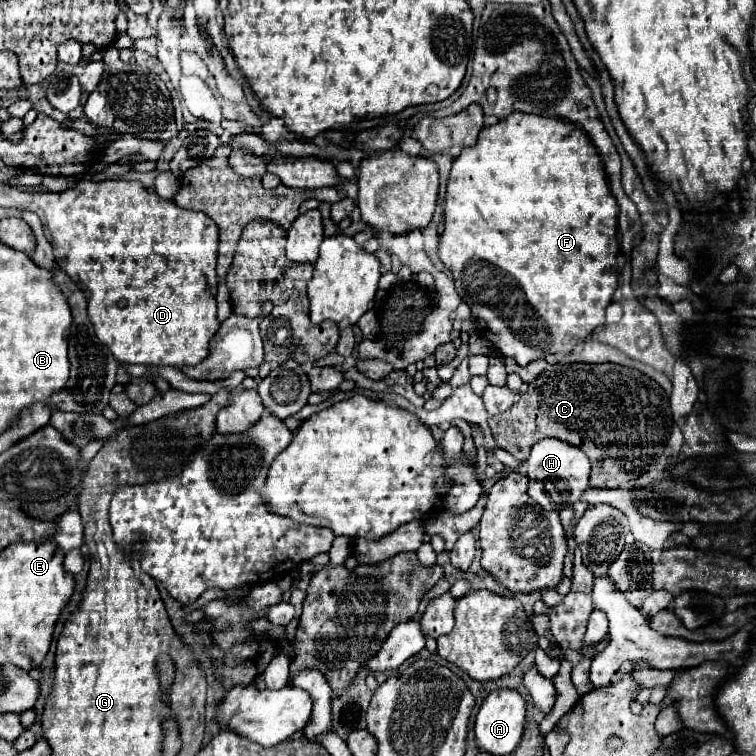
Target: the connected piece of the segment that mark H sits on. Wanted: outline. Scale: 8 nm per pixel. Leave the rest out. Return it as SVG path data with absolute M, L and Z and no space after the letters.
M542 439L532 447L532 453L530 453L530 459L526 461L524 471L530 479L528 495L544 509L562 511L564 507L574 505L584 493L584 489L588 487L590 461L582 449L570 443L564 443L558 439Z

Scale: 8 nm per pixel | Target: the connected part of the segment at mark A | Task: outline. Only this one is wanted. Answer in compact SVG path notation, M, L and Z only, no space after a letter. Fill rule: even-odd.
M514 689L492 691L484 699L484 703L476 715L474 731L476 731L478 747L490 755L510 755L522 739L524 719L526 719L526 699L518 691L514 691Z

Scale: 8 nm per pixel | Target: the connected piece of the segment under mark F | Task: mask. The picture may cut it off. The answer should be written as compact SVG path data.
M512 113L510 117L502 119L492 127L484 127L480 131L478 143L474 147L462 149L460 157L456 157L448 189L446 189L446 203L444 203L444 233L440 237L440 259L444 267L452 273L458 295L470 307L474 319L480 325L480 331L492 345L504 355L512 357L518 365L528 365L530 361L544 359L548 353L572 353L574 347L584 341L590 333L598 327L606 325L604 309L612 301L612 295L618 287L616 275L616 257L620 253L620 245L616 239L618 233L618 203L608 189L606 173L602 169L602 159L598 157L598 149L578 125L558 119L558 117L542 117L542 115L528 115L528 113Z

